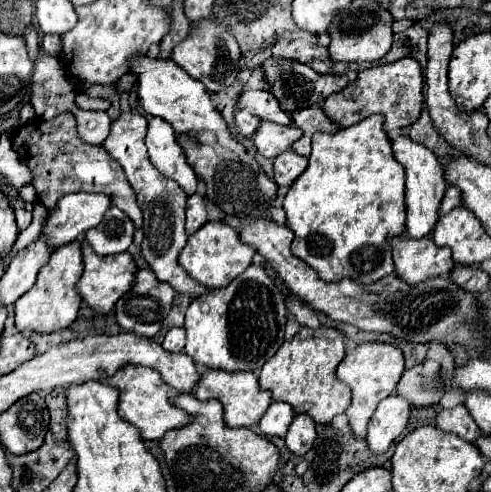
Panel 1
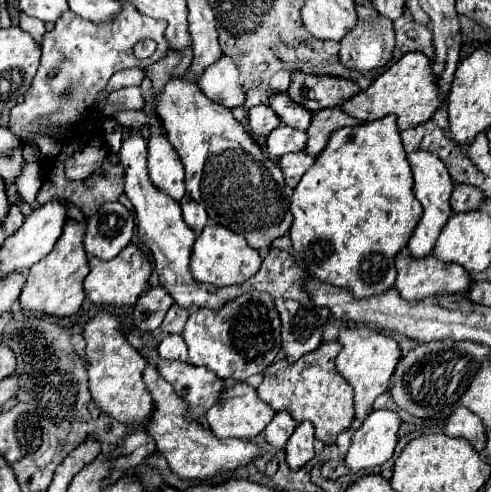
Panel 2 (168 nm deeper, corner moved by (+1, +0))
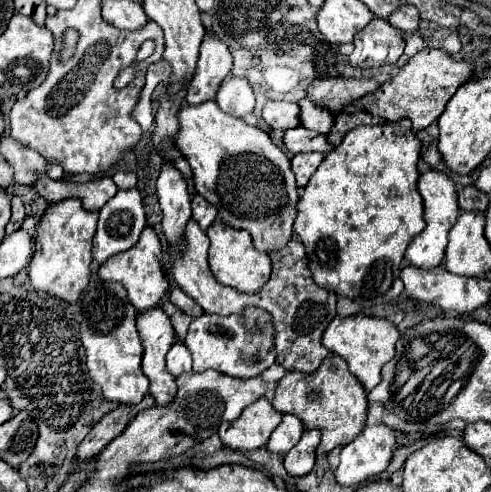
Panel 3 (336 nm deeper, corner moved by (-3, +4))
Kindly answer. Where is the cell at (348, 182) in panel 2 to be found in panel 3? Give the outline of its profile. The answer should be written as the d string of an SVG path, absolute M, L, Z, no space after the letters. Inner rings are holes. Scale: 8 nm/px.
M399 120L399 122L385 122L381 126L357 126L357 128L349 130L343 136L343 142L325 156L325 160L319 164L317 172L311 176L311 180L303 188L303 194L301 194L299 202L297 202L297 218L295 218L295 224L293 224L293 230L297 232L297 236L301 238L303 246L305 246L309 268L311 268L313 280L317 284L321 284L327 290L333 290L333 292L337 292L341 296L347 296L347 298L359 302L363 308L371 308L371 306L377 306L377 304L389 304L389 302L397 300L403 294L403 282L399 278L401 260L403 260L403 254L405 254L411 238L417 236L425 228L423 200L421 200L421 196L417 192L419 150L421 150L421 142L415 136L415 132L411 130L411 120Z

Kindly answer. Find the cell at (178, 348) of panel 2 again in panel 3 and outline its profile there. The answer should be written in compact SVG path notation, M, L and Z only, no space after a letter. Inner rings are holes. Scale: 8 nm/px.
M175 342L167 352L167 368L173 376L181 372L191 372L191 352L183 342Z

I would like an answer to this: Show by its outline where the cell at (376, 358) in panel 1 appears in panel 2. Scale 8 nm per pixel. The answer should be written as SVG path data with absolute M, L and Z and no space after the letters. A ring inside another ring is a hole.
M341 326L337 342L343 346L337 356L337 370L355 390L355 418L365 420L369 404L375 402L375 398L387 392L389 388L391 374L401 358L401 348L393 336L375 332L367 326L353 326L353 328Z

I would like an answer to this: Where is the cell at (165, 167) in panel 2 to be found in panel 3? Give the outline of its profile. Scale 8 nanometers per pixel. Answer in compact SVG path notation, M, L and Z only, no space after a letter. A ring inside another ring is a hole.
M163 162L157 176L157 196L163 210L163 234L169 242L183 240L183 228L191 218L191 196L187 192L187 178L171 164Z

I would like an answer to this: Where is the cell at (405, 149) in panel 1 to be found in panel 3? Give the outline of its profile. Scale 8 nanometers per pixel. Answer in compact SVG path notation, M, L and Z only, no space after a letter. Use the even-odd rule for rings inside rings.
M429 168L427 172L423 172L419 176L419 182L417 182L417 190L425 202L425 230L415 236L405 252L405 258L411 266L417 266L417 268L435 268L441 264L443 260L443 254L445 254L445 246L447 246L447 234L449 230L453 228L453 224L457 222L457 216L459 216L459 204L457 204L457 192L455 192L455 182L445 174L445 172L439 172L439 170L433 170Z

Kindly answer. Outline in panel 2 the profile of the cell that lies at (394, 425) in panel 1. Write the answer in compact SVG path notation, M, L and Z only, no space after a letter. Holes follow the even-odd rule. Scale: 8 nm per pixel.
M375 410L369 414L351 438L345 466L351 472L383 466L395 452L399 424L399 416L391 410Z

